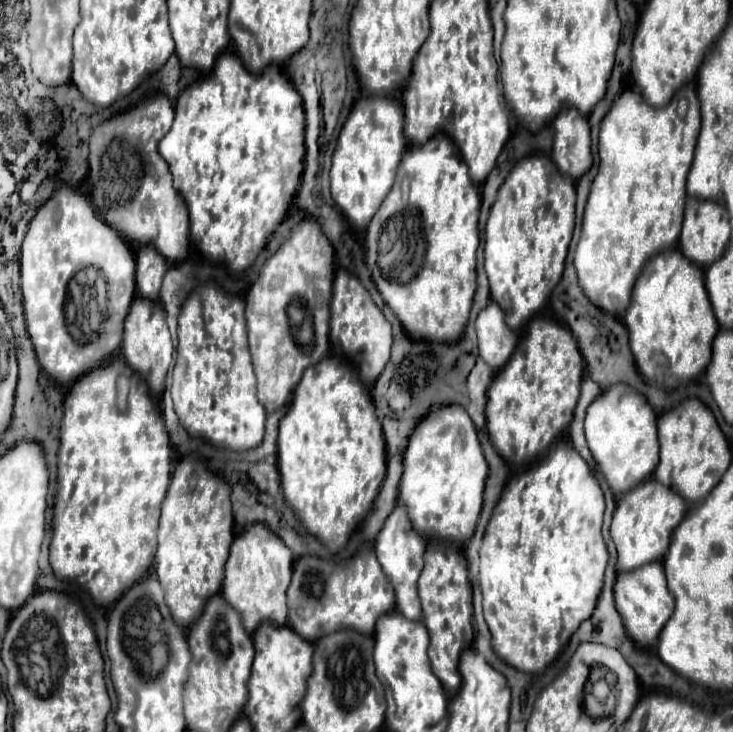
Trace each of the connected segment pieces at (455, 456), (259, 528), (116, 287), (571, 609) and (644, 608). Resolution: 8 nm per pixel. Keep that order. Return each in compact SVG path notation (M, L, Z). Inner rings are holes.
M441 405L431 409L409 437L399 499L407 505L411 523L421 535L465 543L479 519L485 477L487 461L469 413L461 405Z
M251 523L235 535L227 559L223 595L241 613L243 625L249 633L253 633L261 621L275 621L277 625L287 625L285 591L291 581L291 565L291 549L267 525Z
M61 183L31 219L21 245L19 263L27 331L41 367L59 383L75 381L93 367L99 367L99 361L103 361L121 345L123 321L135 297L135 257L123 237L119 237L111 225L103 225L103 221L99 221L91 201L81 191ZM89 265L103 269L107 279L107 321L99 325L99 337L73 339L67 333L69 327L65 325L63 317L65 289L69 279L79 269ZM75 341L83 345L75 345Z
M565 441L553 445L539 465L527 467L505 485L491 511L479 551L479 583L483 593L483 615L493 637L491 645L495 653L515 669L541 673L555 659L561 647L569 643L579 625L591 617L603 587L603 573L609 559L601 537L603 511L603 491L595 475L577 449Z
M655 561L655 565L643 565L643 569L635 569L635 573L617 573L615 579L615 605L623 617L625 629L639 645L653 647L657 637L673 613L673 597L667 591L667 583L663 577L663 563Z

